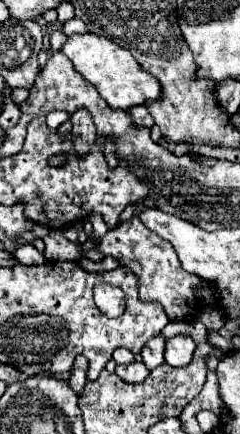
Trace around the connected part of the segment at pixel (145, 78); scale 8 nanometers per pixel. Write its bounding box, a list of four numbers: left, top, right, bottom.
[62,33,160,109]

